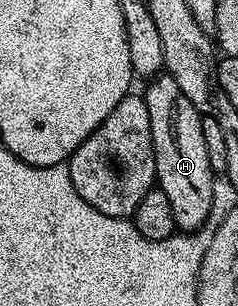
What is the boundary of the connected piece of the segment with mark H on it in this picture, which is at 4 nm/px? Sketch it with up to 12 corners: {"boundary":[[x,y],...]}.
{"boundary":[[176,78],[144,91],[154,174],[190,234],[212,210],[216,173],[202,116]]}

